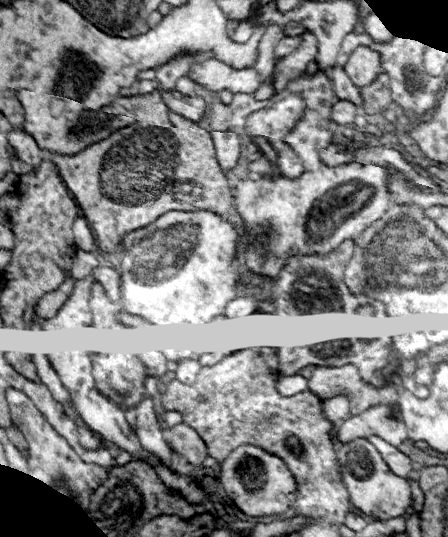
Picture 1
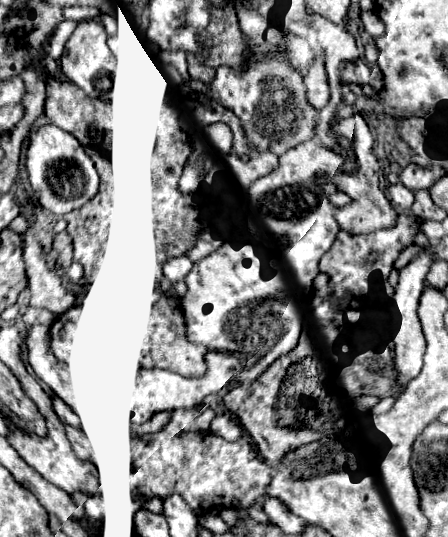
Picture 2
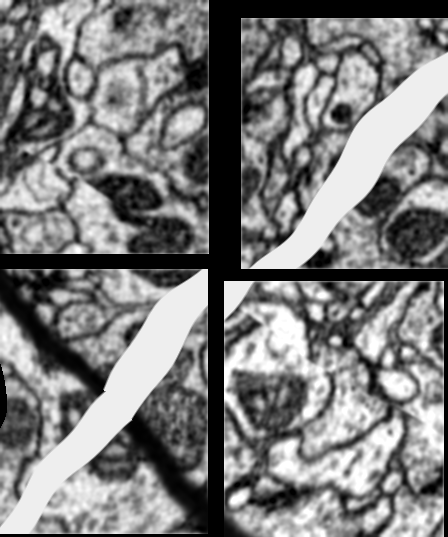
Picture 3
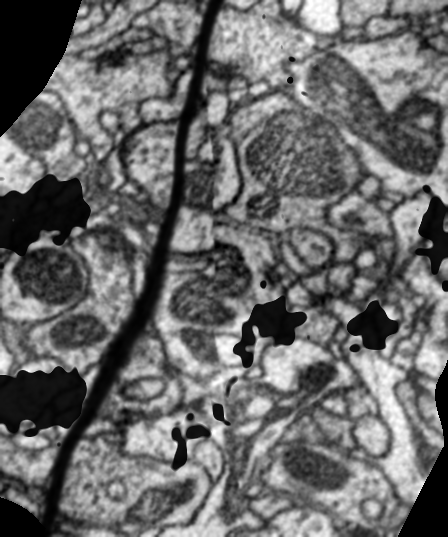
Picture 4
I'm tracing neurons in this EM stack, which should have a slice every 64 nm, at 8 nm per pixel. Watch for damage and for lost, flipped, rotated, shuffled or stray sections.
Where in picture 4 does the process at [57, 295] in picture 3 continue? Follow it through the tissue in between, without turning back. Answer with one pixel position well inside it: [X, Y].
[296, 265]

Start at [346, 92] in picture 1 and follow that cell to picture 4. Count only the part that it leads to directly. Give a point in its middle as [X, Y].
[360, 402]

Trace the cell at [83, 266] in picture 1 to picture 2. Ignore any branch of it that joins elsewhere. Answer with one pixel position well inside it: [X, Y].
[201, 424]

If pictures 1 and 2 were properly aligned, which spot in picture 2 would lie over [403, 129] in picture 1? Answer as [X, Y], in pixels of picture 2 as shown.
[395, 137]

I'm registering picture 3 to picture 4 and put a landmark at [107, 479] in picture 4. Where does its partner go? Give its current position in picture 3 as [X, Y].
[176, 19]

